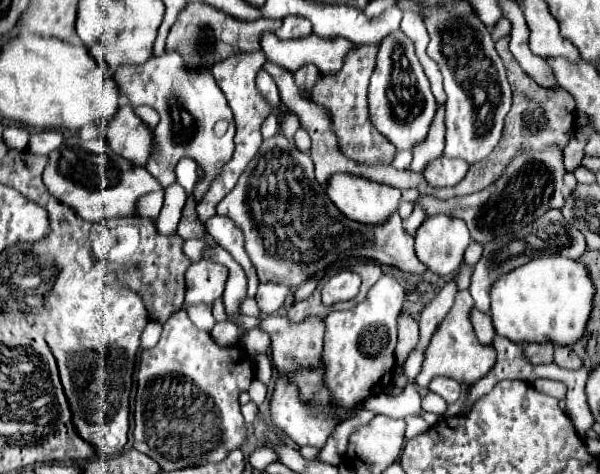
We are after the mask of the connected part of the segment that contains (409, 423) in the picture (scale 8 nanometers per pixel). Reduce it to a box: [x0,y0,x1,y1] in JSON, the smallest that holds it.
[405,415,430,439]

